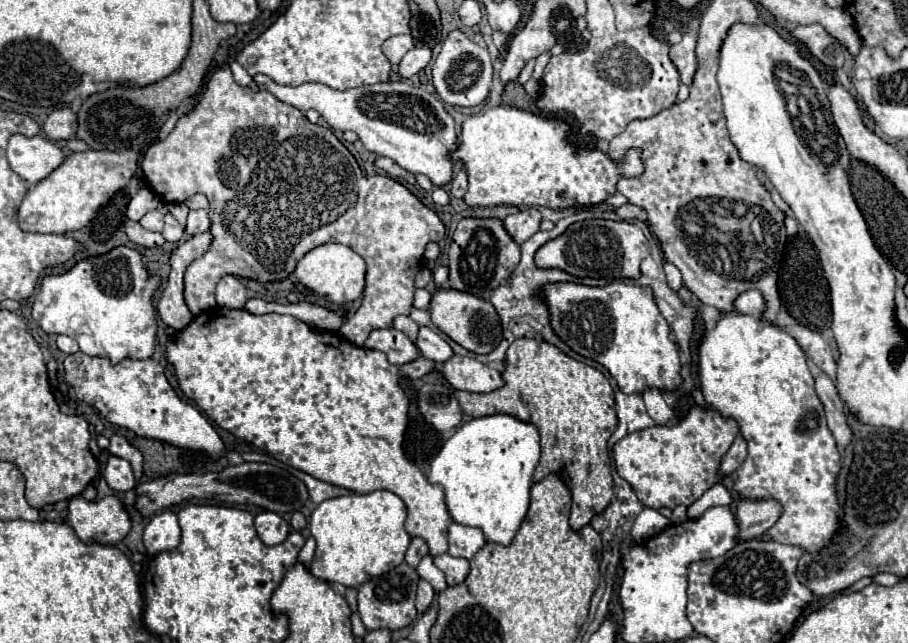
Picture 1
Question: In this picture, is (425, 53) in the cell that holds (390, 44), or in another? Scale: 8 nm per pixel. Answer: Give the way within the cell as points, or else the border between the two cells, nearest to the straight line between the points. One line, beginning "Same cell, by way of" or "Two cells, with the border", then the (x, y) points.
Two cells, with the border (396, 67), (403, 59), (403, 56), (414, 47)

